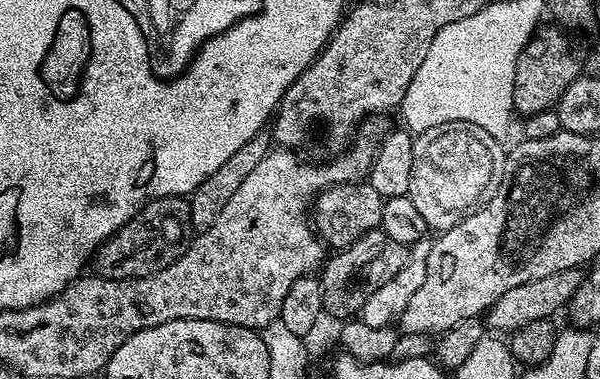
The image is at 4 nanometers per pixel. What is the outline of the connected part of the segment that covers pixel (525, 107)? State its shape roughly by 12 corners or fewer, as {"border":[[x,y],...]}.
{"border":[[540,27],[513,75],[515,113],[554,110],[581,76],[571,41]]}

